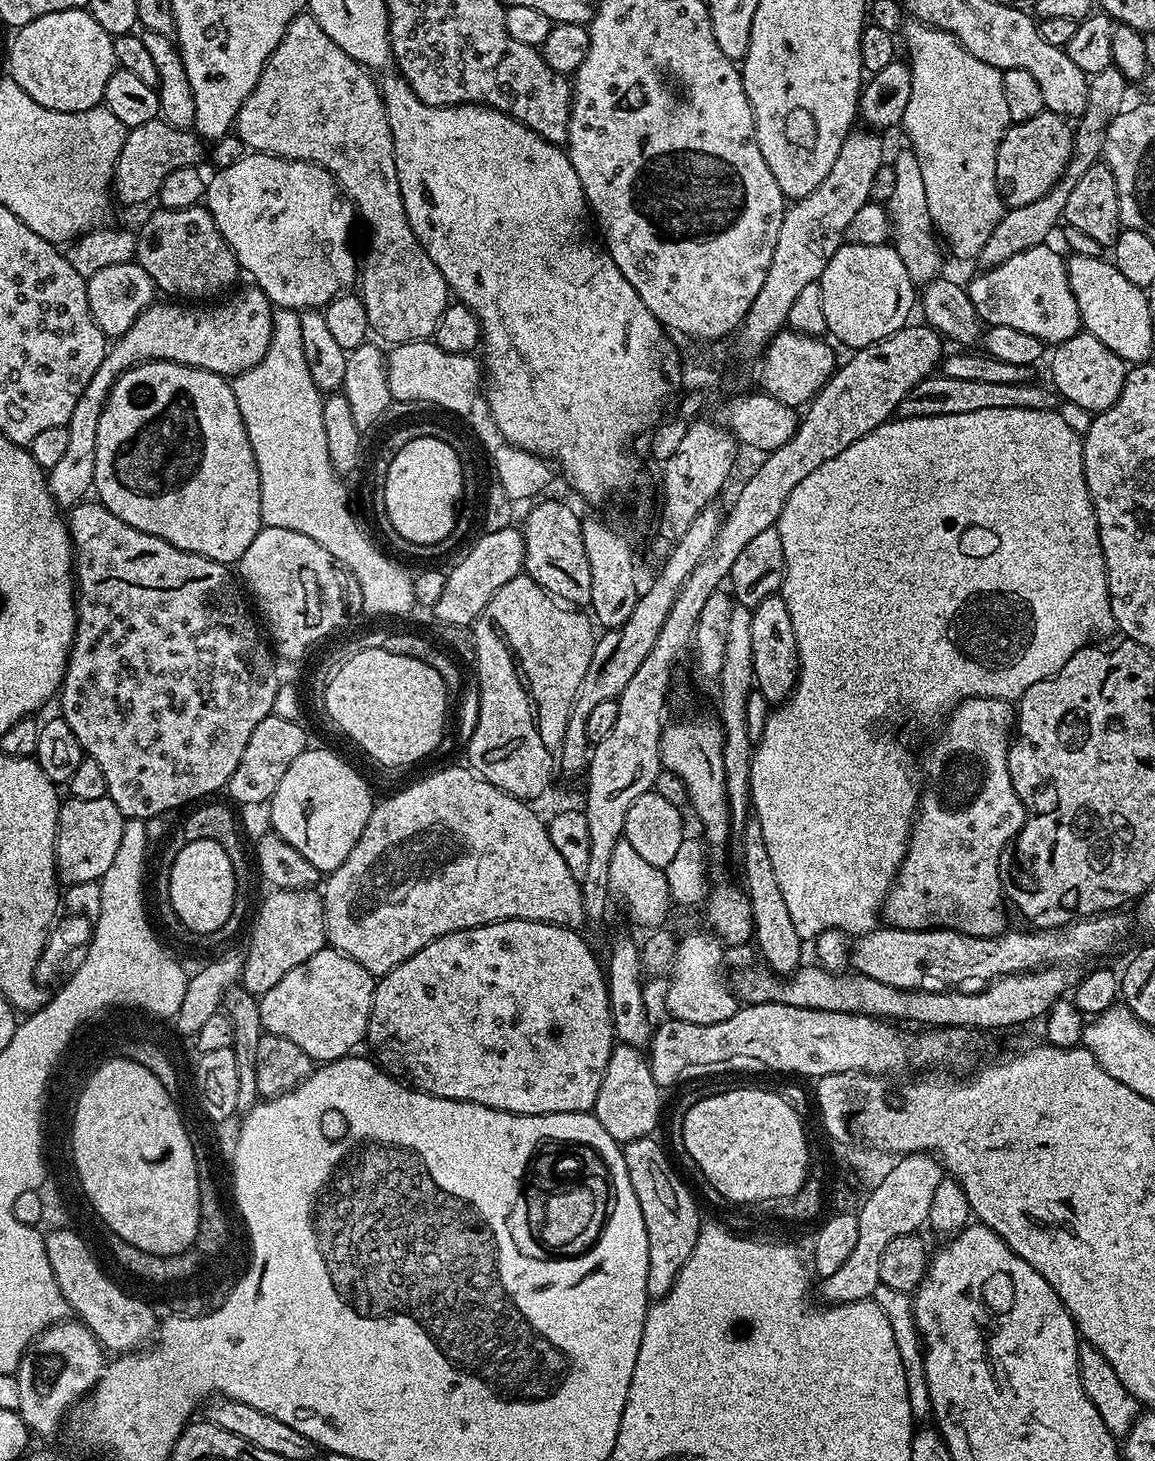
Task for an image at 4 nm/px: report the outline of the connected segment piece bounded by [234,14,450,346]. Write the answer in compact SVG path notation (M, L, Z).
M311 14L295 16L290 22L282 42L278 42L274 54L270 54L270 58L258 78L258 86L254 86L254 90L248 95L246 102L240 108L240 112L236 116L234 132L237 136L240 136L245 149L254 152L267 152L269 156L284 156L287 160L305 160L311 164L322 166L327 172L335 176L337 184L340 185L344 195L352 201L359 219L360 216L364 219L364 224L368 227L369 234L372 235L368 240L368 253L362 256L362 263L358 268L358 295L366 306L366 318L368 319L369 329L375 335L377 332L381 336L379 339L388 346L405 344L406 342L418 342L419 340L432 340L435 337L438 322L450 303L448 283L446 278L442 278L438 266L434 266L430 254L426 254L426 250L418 242L414 230L410 230L410 222L406 218L406 206L402 198L402 190L398 186L394 142L392 141L392 131L390 130L388 115L384 109L384 97L377 81L376 84L372 81L372 76L373 73L365 68L364 65L359 64L354 58L350 58L350 54L346 54L346 50L342 50L342 46L334 46L334 42L326 34L326 30L322 30L322 26L318 26L318 22Z

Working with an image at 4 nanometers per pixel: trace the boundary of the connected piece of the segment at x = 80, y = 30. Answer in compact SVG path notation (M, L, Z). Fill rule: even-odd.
M75 8L46 14L15 33L8 48L7 75L38 106L59 112L81 112L97 107L104 99L106 82L117 70L114 37L106 34L87 10Z

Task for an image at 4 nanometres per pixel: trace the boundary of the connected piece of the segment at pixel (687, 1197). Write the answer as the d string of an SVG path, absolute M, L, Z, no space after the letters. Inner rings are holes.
M643 1136L634 1142L623 1145L626 1170L630 1174L630 1186L634 1186L634 1194L638 1198L638 1206L642 1206L642 1218L646 1222L646 1242L650 1250L650 1266L646 1274L646 1290L649 1297L659 1298L672 1288L676 1275L682 1270L684 1263L690 1258L694 1246L698 1242L698 1234L702 1227L700 1212L696 1209L696 1200L690 1189L684 1185L682 1177L676 1173L674 1165L668 1161L662 1145L652 1136Z

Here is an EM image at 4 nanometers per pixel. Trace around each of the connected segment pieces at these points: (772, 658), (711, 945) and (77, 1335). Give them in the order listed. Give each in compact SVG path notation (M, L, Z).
M777 594L764 598L756 608L751 609L751 614L750 643L754 649L754 684L769 705L776 706L787 701L800 680L798 638L794 638L794 622L790 622L790 606L786 606L783 595Z
M692 932L689 936L679 937L675 960L667 977L668 993L664 996L667 1015L671 1019L710 1026L714 1022L726 1022L726 1018L737 1010L736 995L725 981L724 984L720 981L726 967L725 945L708 932Z
M61 1322L53 1324L51 1328L41 1332L32 1341L29 1349L20 1359L20 1366L14 1375L18 1382L18 1402L19 1414L26 1422L29 1433L40 1436L52 1436L56 1432L56 1427L60 1424L60 1419L65 1419L66 1413L77 1402L84 1399L91 1392L92 1387L100 1380L106 1367L106 1352L99 1340L89 1328L85 1328L79 1322Z

